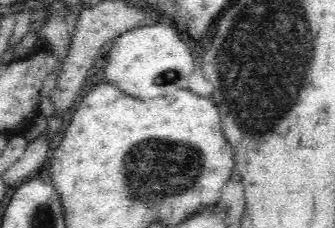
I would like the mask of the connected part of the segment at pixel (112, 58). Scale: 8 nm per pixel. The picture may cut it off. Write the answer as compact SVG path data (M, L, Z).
M162 23L134 27L118 35L104 62L106 80L134 99L156 99L170 95L176 89L184 89L188 87L186 79L196 70L184 39L176 33L176 29Z

